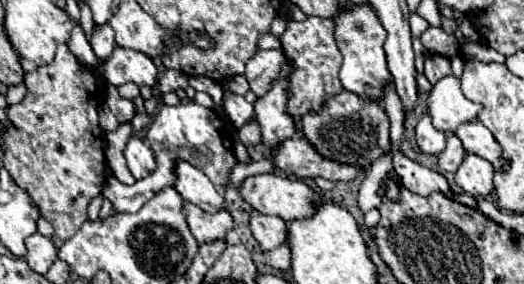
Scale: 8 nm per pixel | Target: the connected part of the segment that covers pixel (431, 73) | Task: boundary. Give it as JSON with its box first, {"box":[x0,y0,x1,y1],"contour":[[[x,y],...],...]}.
{"box":[426,53,452,85],"contour":[[[430,53],[430,55],[426,57],[426,75],[428,75],[428,81],[430,81],[432,85],[436,85],[436,81],[440,81],[442,77],[452,75],[448,57],[442,57],[442,55],[438,55],[438,53]]]}

